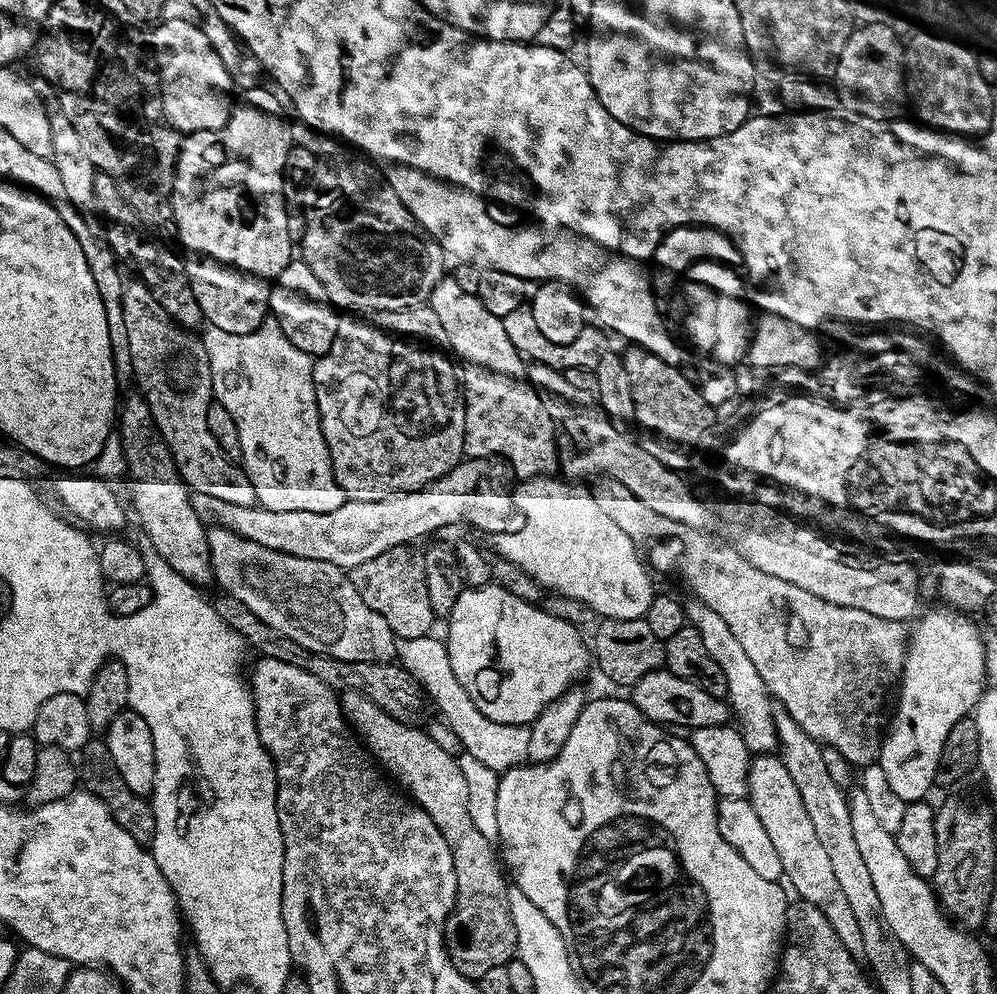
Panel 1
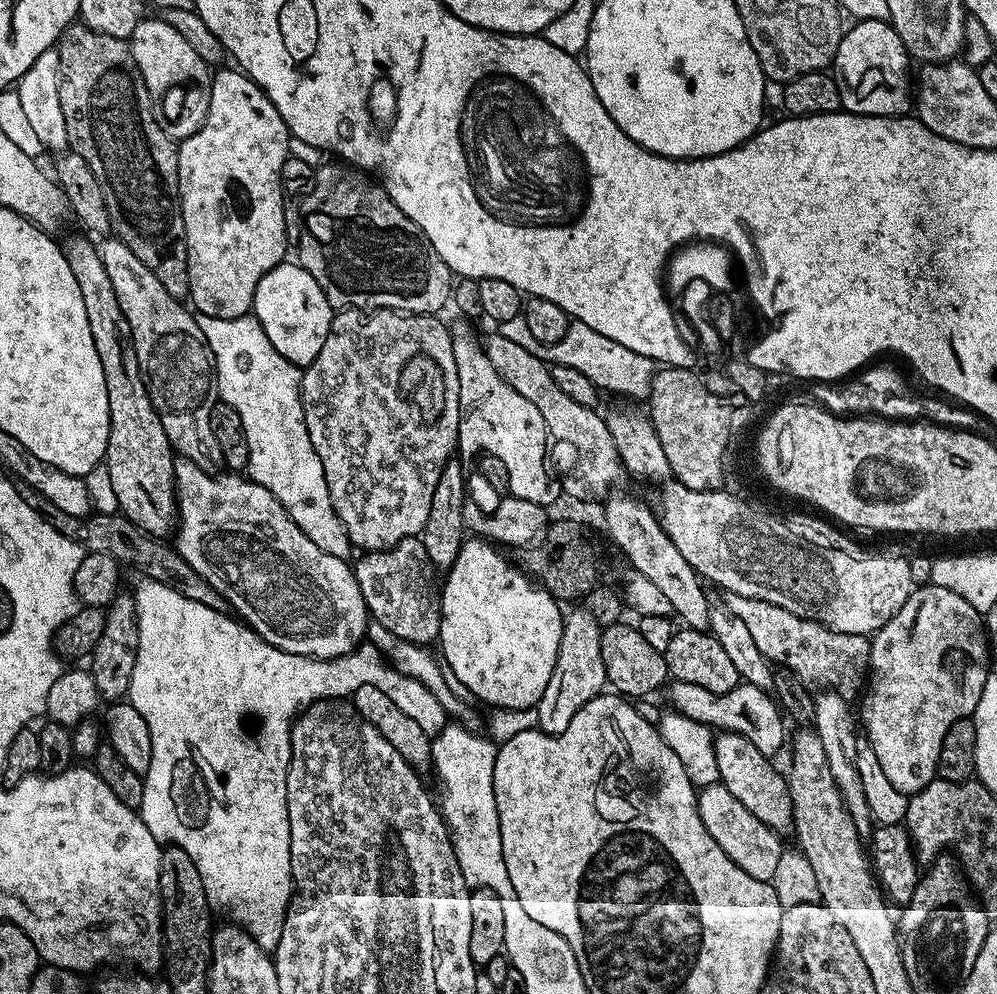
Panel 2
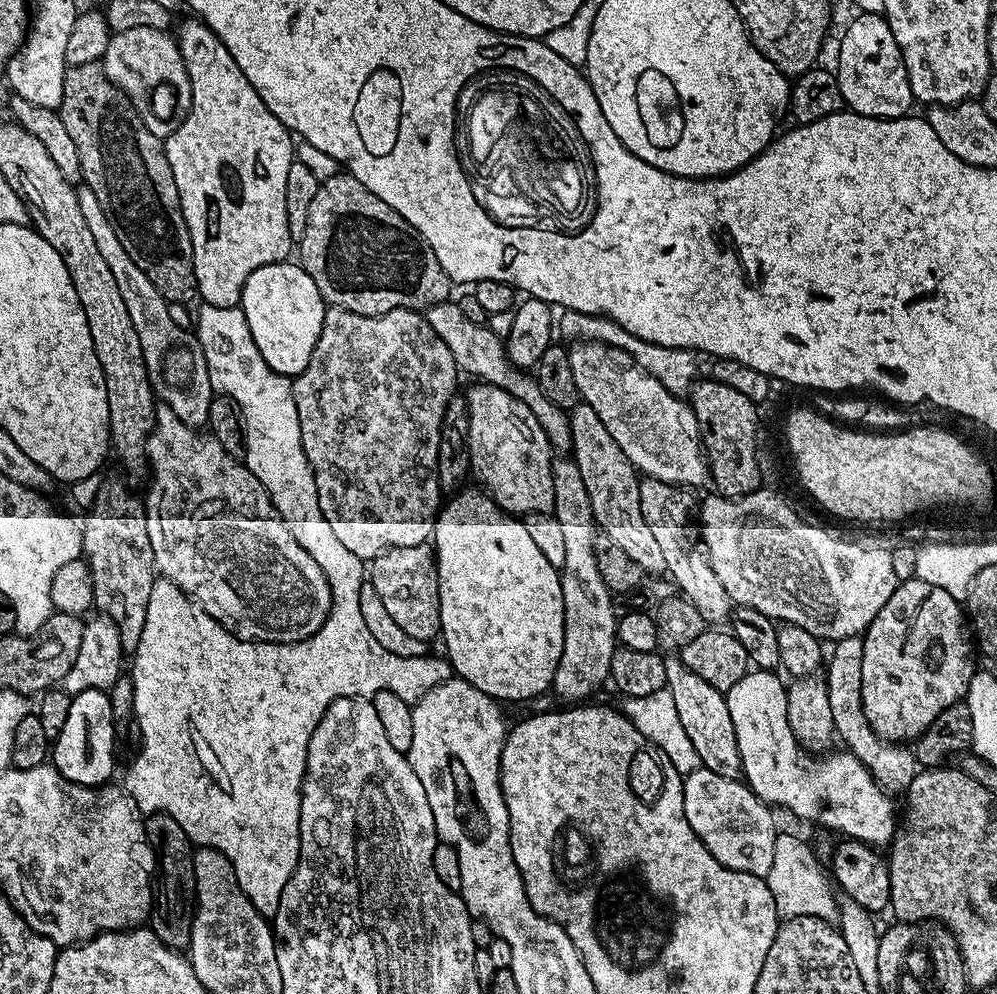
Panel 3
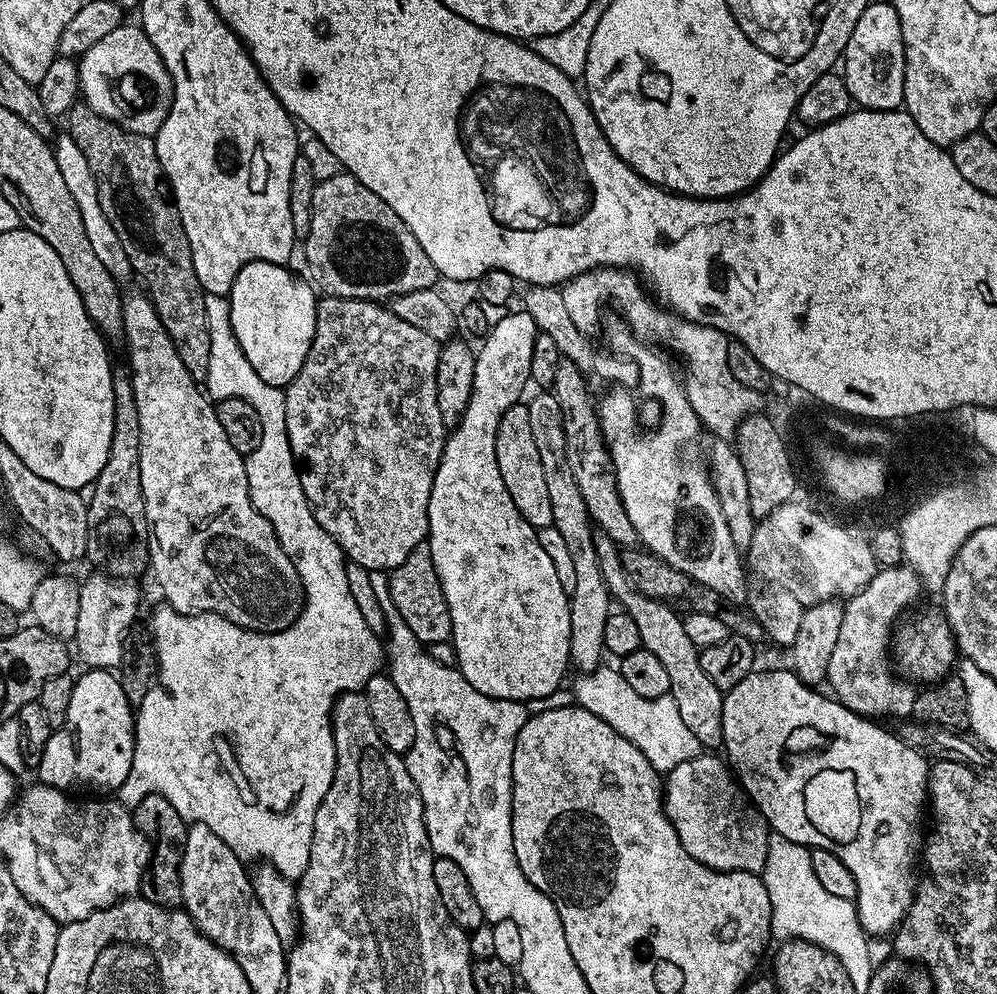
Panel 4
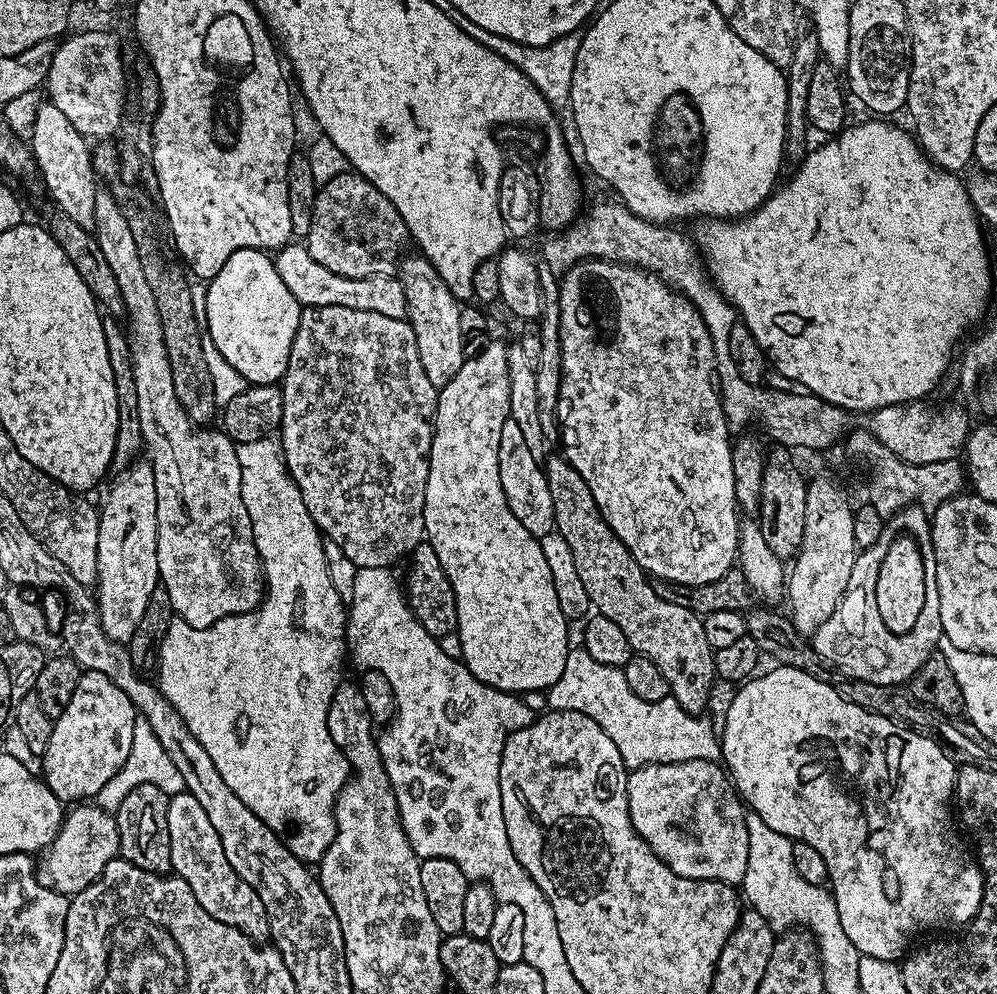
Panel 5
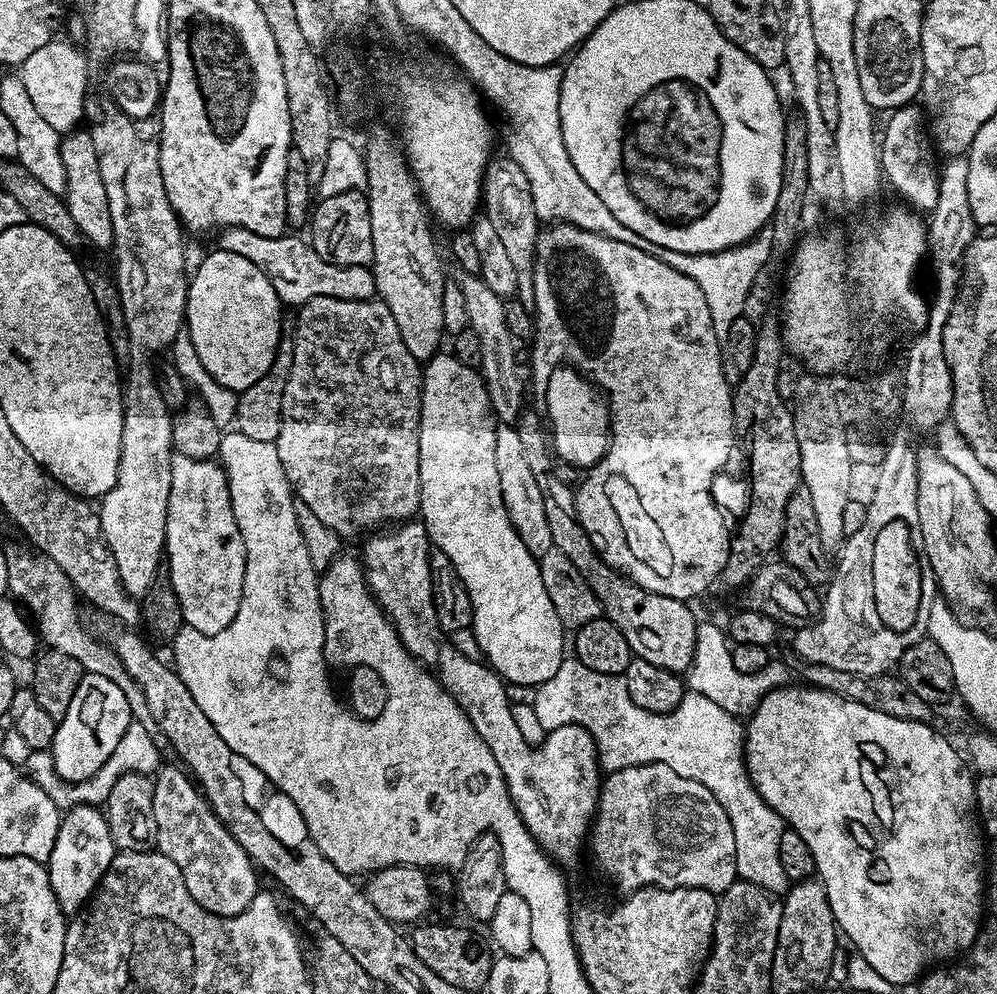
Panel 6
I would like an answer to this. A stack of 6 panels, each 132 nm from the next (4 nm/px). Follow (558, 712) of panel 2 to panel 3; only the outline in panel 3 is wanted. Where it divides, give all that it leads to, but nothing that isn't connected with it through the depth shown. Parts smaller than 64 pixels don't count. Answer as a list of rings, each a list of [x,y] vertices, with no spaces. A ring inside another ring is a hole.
[[[556,458],[552,461],[552,477],[554,515],[558,518],[558,526],[562,526],[562,542],[566,545],[566,562],[559,569],[564,603],[564,645],[552,688],[557,697],[560,695],[568,700],[564,702],[584,702],[603,680],[609,679],[610,662],[618,647],[618,612],[612,609],[613,593],[609,592],[606,582],[602,582],[596,557],[598,527],[581,471],[572,458]]]

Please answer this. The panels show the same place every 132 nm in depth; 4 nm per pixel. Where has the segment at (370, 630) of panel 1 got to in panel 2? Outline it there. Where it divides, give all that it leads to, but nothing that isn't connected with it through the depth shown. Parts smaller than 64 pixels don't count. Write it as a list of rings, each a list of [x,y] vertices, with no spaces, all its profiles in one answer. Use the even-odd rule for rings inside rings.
[[[180,458],[176,461],[178,523],[174,529],[174,547],[178,555],[190,562],[190,566],[226,598],[229,609],[243,623],[278,650],[316,656],[319,660],[353,652],[365,639],[370,619],[353,565],[314,546],[266,486],[244,474],[216,475],[220,474],[194,466],[189,460]]]

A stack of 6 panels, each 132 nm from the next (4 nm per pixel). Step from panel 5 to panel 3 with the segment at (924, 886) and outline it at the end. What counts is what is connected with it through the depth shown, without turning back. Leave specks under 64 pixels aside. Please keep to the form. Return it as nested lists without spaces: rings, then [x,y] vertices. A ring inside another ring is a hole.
[[[749,670],[749,672],[747,672],[746,675],[726,693],[726,695],[728,698],[728,705],[730,706],[730,718],[734,722],[734,730],[736,731],[736,741],[744,757],[743,775],[746,777],[748,787],[752,789],[752,793],[757,796],[757,798],[764,801],[764,803],[769,806],[775,806],[777,809],[779,809],[778,807],[785,808],[786,811],[793,812],[800,820],[821,820],[826,827],[833,828],[836,832],[841,832],[839,834],[841,837],[850,840],[861,840],[863,844],[871,844],[873,846],[881,846],[880,844],[884,844],[884,846],[891,845],[898,831],[897,817],[896,820],[892,817],[893,797],[881,788],[880,783],[876,781],[870,770],[858,760],[855,754],[847,750],[839,750],[840,752],[832,750],[827,754],[820,754],[817,755],[815,759],[812,759],[816,761],[804,760],[800,764],[800,755],[802,755],[800,742],[794,738],[794,734],[790,730],[790,722],[786,718],[786,698],[788,697],[788,693],[786,691],[785,681],[780,681],[772,672],[756,672],[756,670]]]

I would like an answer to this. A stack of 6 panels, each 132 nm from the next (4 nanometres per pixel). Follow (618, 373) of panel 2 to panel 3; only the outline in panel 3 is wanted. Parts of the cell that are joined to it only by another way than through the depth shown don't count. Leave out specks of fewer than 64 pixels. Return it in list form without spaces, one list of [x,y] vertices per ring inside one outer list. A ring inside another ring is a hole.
[[[565,311],[563,315],[564,317],[561,320],[559,317],[558,328],[559,331],[561,328],[569,336],[569,341],[597,340],[603,344],[614,346],[620,352],[625,352],[643,372],[658,378],[658,382],[662,382],[662,386],[666,386],[666,390],[670,390],[673,396],[683,397],[691,389],[692,385],[697,383],[697,353],[686,348],[667,348],[666,346],[658,346],[657,344],[646,342],[642,338],[630,334],[622,326],[618,326],[606,316],[587,316],[581,312],[569,311]]]

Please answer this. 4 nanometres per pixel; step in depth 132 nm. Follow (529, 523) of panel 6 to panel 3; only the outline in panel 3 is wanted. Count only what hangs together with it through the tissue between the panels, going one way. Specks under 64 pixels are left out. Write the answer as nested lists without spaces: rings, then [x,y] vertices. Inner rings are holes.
[[[483,382],[473,385],[466,392],[470,418],[468,455],[471,471],[480,472],[484,479],[483,487],[504,511],[513,514],[551,513],[554,509],[554,449],[538,418],[530,414],[530,406],[506,390]]]

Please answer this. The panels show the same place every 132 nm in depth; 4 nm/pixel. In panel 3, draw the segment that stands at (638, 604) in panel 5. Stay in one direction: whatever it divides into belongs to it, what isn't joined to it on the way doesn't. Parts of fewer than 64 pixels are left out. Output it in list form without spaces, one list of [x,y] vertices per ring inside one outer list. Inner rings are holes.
[[[665,655],[664,665],[667,690],[674,694],[674,707],[678,709],[678,718],[682,718],[682,727],[690,737],[690,742],[694,742],[694,750],[698,750],[701,765],[714,770],[714,774],[722,774],[722,778],[741,779],[744,757],[736,741],[727,695],[714,690],[710,682],[702,682],[702,678],[694,674],[694,670],[690,670],[681,662],[679,655]]]

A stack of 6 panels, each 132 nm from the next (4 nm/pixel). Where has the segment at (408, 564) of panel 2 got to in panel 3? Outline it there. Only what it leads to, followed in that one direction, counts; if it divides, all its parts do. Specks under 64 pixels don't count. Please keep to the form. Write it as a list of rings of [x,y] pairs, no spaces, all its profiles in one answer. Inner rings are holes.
[[[431,543],[391,548],[370,564],[370,582],[382,597],[394,622],[406,630],[413,638],[427,642],[440,636],[440,595],[438,594],[438,574],[436,573],[436,553]]]

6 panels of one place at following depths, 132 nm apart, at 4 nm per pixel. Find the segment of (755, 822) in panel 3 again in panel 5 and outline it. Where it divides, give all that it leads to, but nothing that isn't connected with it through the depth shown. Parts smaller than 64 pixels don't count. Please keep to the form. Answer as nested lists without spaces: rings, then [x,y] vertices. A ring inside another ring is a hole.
[[[715,760],[647,764],[628,774],[628,809],[634,830],[654,850],[674,874],[691,880],[717,880],[743,885],[746,862],[750,862],[750,834],[746,830],[748,812],[727,771]]]

